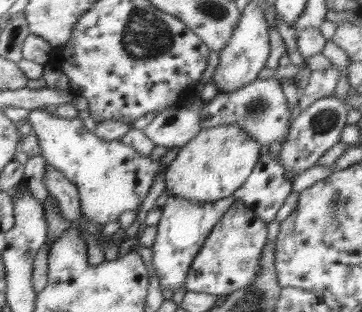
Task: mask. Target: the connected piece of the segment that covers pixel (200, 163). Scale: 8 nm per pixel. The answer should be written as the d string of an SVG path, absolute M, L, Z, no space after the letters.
M239 124L216 125L200 132L180 150L166 168L168 194L196 202L218 202L235 193L254 172L260 158L260 142Z

